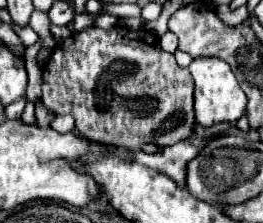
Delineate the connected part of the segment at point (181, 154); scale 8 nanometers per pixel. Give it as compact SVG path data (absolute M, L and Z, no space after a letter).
M183 140L173 146L165 146L163 150L155 152L155 154L147 154L143 150L137 150L137 152L133 152L133 162L139 162L155 172L161 172L185 188L187 164L195 156L199 156L201 150L203 150L203 146L195 146L191 140Z

